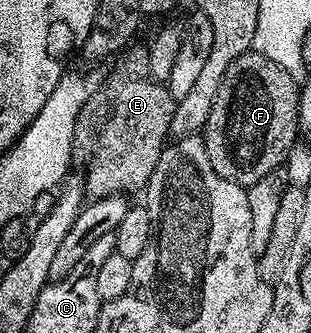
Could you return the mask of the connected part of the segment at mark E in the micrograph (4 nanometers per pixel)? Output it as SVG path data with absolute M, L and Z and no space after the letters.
M143 58L140 59L124 59L112 72L108 75L108 80L101 85L100 88L93 90L84 107L78 113L78 121L74 125L74 139L72 141L72 150L77 160L84 159L84 163L88 168L82 171L84 180L84 189L89 200L101 199L102 197L110 197L111 195L124 195L128 191L136 191L147 188L150 177L154 173L154 169L158 165L158 161L162 157L164 148L170 139L170 121L174 117L174 109L176 108L176 100L173 99L165 84L157 82L148 74L148 65Z

